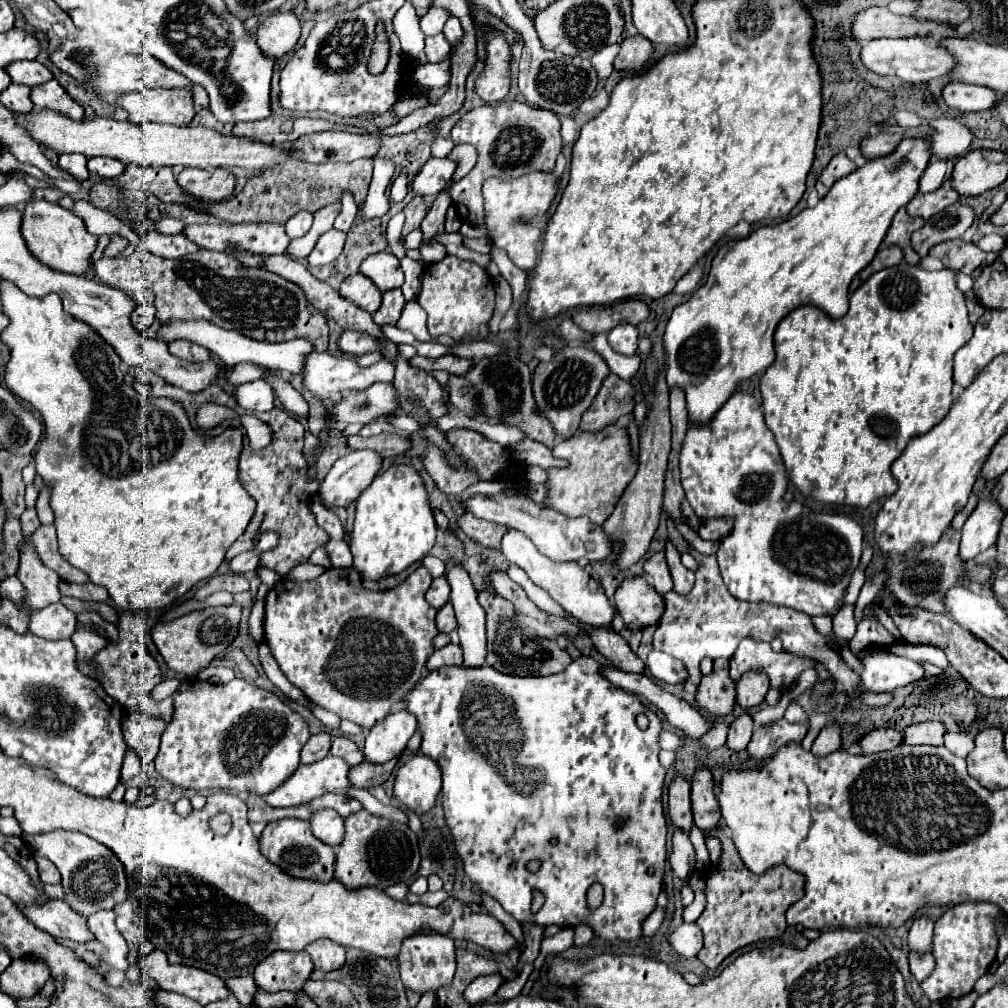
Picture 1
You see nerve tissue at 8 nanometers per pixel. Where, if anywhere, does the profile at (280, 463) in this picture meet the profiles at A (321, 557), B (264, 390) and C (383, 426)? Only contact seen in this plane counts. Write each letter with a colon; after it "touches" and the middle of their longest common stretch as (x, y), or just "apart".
A: touches (314, 550)
B: touches (265, 412)
C: apart

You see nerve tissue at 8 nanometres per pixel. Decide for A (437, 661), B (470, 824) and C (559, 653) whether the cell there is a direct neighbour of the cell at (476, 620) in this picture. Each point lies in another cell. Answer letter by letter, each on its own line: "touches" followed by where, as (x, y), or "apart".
A: touches (461, 653)
B: touches (472, 667)
C: touches (485, 626)

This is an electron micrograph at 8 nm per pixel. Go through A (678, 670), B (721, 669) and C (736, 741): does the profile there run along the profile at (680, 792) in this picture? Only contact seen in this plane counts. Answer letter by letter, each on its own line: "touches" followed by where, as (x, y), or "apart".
A: apart
B: apart
C: apart

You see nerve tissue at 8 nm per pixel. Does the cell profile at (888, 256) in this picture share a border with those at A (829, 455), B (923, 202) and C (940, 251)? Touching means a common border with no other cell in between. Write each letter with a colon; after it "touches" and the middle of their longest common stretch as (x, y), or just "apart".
A: touches (882, 269)
B: apart
C: apart

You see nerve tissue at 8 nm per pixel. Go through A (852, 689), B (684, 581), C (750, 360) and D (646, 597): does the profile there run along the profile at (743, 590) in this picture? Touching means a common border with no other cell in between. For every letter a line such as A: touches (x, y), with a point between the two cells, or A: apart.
A: touches (754, 601)
B: apart
C: touches (715, 412)
D: apart

